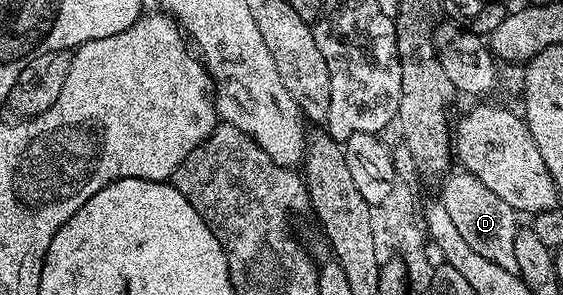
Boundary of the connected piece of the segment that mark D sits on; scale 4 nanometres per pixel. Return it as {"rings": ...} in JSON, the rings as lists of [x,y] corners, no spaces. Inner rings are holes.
{"rings":[[[464,169],[458,172],[458,175],[450,174],[450,179],[442,185],[439,202],[447,209],[447,214],[451,216],[455,229],[459,229],[463,241],[467,241],[467,245],[471,245],[479,257],[487,257],[487,261],[495,261],[495,265],[517,272],[519,261],[515,261],[515,237],[519,230],[518,212],[507,205],[503,197],[495,197],[495,193],[491,193],[491,189],[487,189],[479,177],[470,175]]]}

